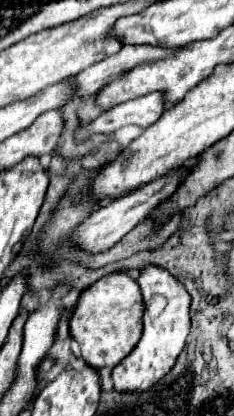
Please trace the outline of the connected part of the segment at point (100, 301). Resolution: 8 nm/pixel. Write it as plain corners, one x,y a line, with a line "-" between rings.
126,272
106,274
88,286
70,316
70,336
80,344
82,358
92,368
114,368
122,358
126,358
140,340
140,314
144,312
144,302
140,298
138,284

